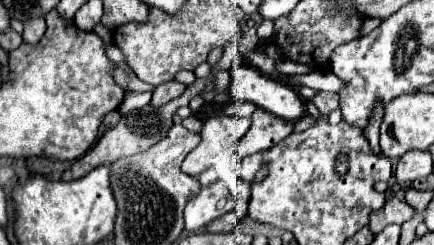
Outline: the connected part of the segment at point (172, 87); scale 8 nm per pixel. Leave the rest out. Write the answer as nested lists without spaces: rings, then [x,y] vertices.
[[[175,80],[165,82],[165,84],[159,84],[159,86],[155,88],[155,92],[153,92],[151,104],[153,104],[155,108],[159,108],[159,106],[163,106],[163,104],[175,100],[175,98],[179,98],[179,96],[185,92],[185,88],[187,88],[185,84],[179,84],[179,82],[175,82]]]

